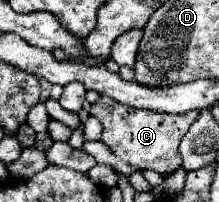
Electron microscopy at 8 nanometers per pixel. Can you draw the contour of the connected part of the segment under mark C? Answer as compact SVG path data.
M105 94L99 96L99 100L91 106L89 114L101 120L103 124L101 140L113 150L117 158L121 158L123 162L135 168L155 170L161 174L171 174L181 166L181 156L179 156L177 146L181 138L187 134L189 126L199 116L197 110L191 110L185 114L161 114L161 112L143 110L143 108L131 108Z

